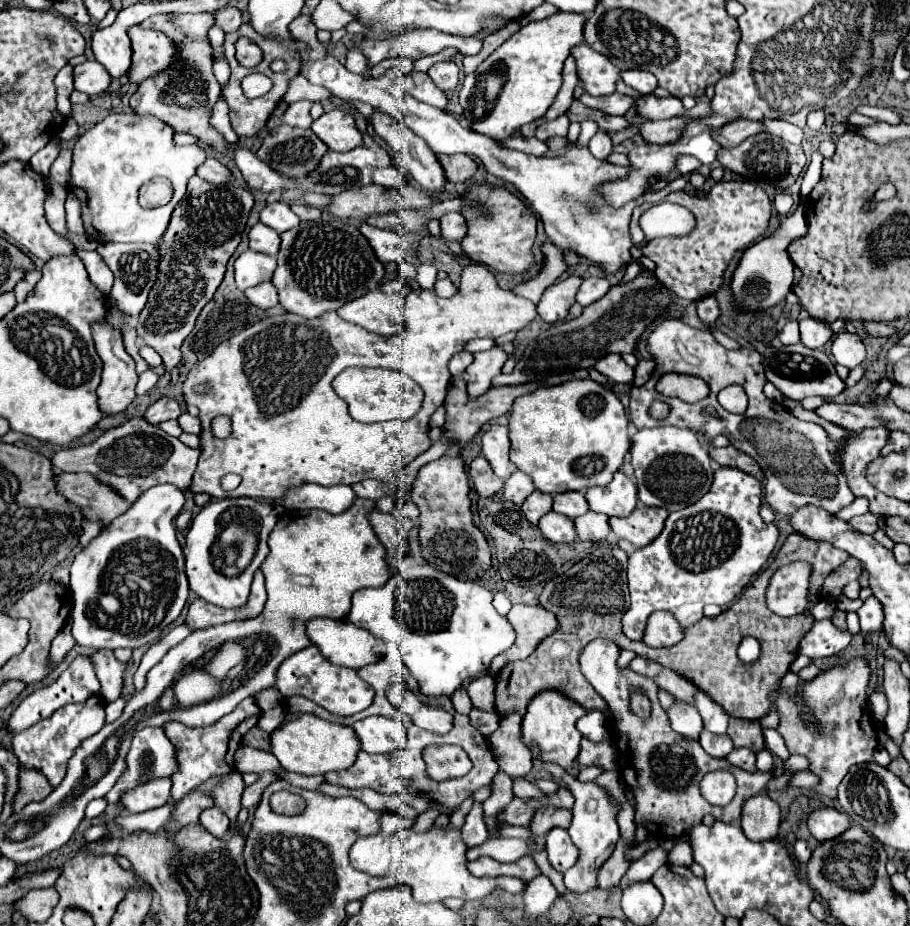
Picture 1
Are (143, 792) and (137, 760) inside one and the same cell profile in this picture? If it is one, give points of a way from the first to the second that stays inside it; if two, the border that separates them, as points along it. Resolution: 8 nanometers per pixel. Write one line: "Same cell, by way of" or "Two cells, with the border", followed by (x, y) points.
Two cells, with the border (119, 803), (120, 795), (124, 791), (135, 787), (138, 783), (145, 783), (150, 779), (160, 777), (170, 778)

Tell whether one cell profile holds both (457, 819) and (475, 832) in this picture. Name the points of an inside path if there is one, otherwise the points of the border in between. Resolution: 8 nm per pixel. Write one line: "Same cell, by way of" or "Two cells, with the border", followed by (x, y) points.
Two cells, with the border (460, 829), (462, 828), (462, 825), (464, 825), (464, 823), (466, 822), (466, 815), (470, 813), (475, 802)

